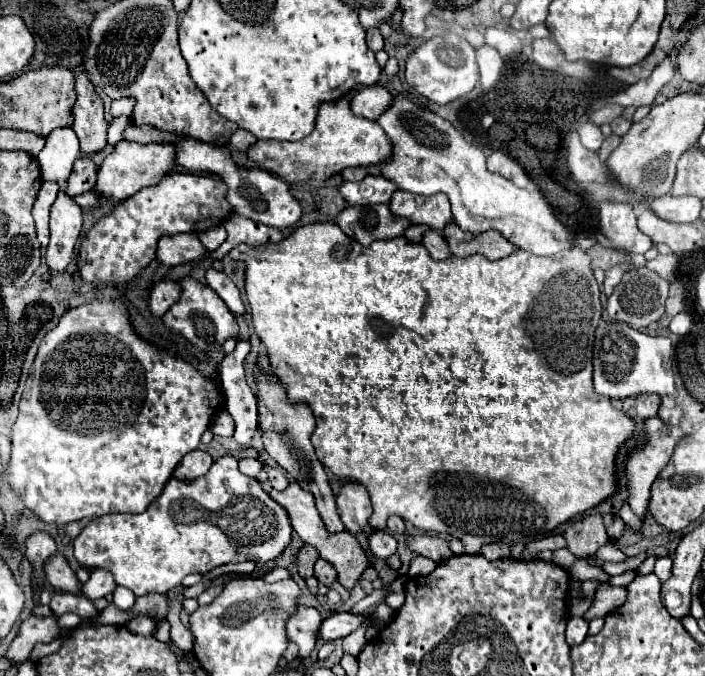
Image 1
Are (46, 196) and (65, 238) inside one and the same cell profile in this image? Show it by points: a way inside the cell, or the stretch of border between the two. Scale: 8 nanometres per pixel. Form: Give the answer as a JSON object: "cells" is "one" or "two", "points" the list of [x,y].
{"cells":"two","points":[[46,249],[50,239],[49,221],[51,205],[53,205],[55,199],[57,199],[57,195],[60,193],[60,190],[63,189]]}

